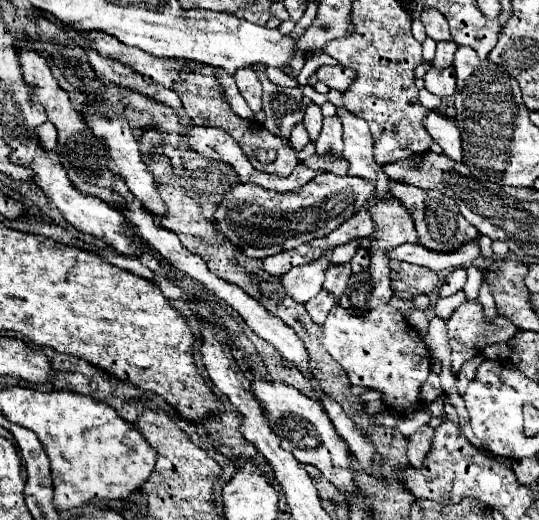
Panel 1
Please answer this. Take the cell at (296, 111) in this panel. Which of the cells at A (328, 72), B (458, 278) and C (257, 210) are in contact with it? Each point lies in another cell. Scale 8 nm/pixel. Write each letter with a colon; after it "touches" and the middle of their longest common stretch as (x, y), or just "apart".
A: apart
B: apart
C: apart

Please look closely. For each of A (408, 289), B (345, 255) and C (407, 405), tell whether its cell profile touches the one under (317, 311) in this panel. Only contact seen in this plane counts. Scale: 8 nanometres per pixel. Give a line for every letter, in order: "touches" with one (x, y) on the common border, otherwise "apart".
A: apart
B: apart
C: touches (328, 313)

